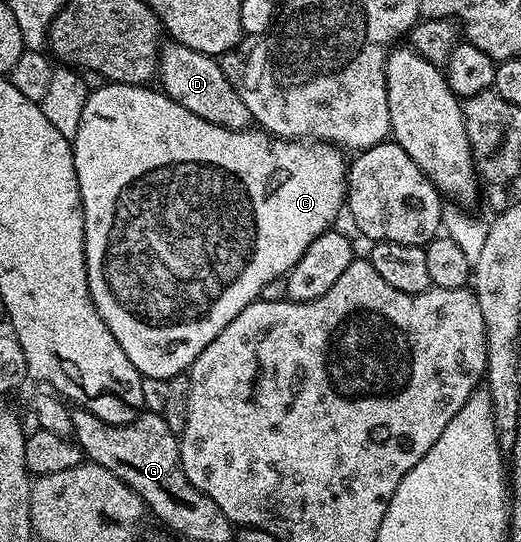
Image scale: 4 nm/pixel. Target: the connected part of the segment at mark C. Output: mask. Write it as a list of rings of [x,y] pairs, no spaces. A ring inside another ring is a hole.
[[[103,82],[101,87],[93,88],[87,94],[86,104],[84,105],[84,113],[80,113],[80,129],[76,129],[76,137],[72,141],[74,148],[74,164],[76,165],[76,177],[78,178],[78,188],[80,189],[80,197],[82,198],[82,216],[84,217],[84,233],[86,234],[86,272],[88,273],[88,289],[90,290],[90,300],[96,305],[96,309],[100,313],[100,317],[104,317],[104,325],[108,325],[108,329],[112,329],[112,337],[116,337],[116,341],[120,341],[120,349],[124,349],[124,353],[128,357],[128,361],[132,361],[134,368],[139,371],[147,380],[162,379],[161,381],[169,381],[173,375],[181,375],[196,361],[198,354],[220,334],[230,322],[235,319],[248,304],[255,302],[261,296],[264,285],[268,285],[268,281],[280,279],[289,275],[290,270],[294,268],[296,263],[300,261],[300,257],[304,257],[304,253],[310,245],[318,237],[326,231],[331,230],[334,218],[338,215],[338,210],[343,210],[344,204],[348,199],[348,159],[339,148],[333,143],[316,143],[313,141],[291,141],[289,139],[279,139],[271,137],[267,132],[261,129],[247,129],[244,131],[233,131],[227,127],[220,125],[212,125],[208,121],[204,121],[204,117],[196,117],[196,113],[192,113],[188,109],[184,109],[184,105],[180,105],[176,101],[172,101],[166,96],[165,91],[155,89],[150,85],[139,85],[137,83],[111,83]]]

